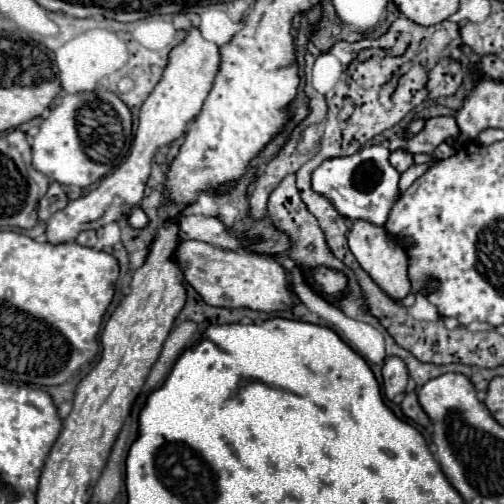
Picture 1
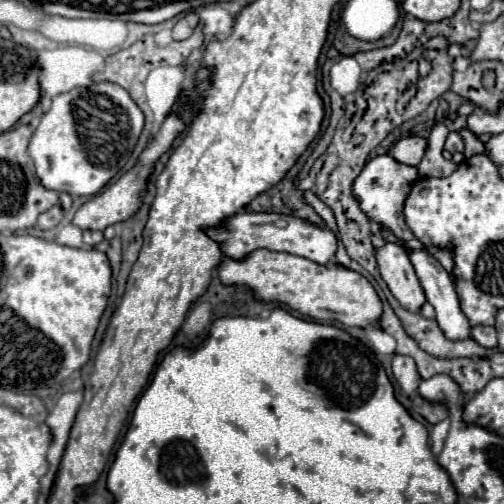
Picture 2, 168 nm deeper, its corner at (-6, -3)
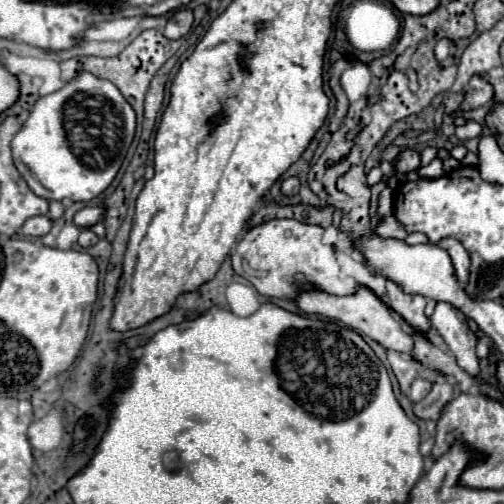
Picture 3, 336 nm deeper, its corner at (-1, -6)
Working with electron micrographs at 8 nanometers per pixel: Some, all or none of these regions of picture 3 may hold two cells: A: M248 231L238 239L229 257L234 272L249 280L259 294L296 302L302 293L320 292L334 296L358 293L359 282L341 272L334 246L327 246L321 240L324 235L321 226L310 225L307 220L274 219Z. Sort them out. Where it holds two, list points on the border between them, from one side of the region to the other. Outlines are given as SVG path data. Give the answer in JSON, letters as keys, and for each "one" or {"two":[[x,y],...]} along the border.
{"A":"one"}

